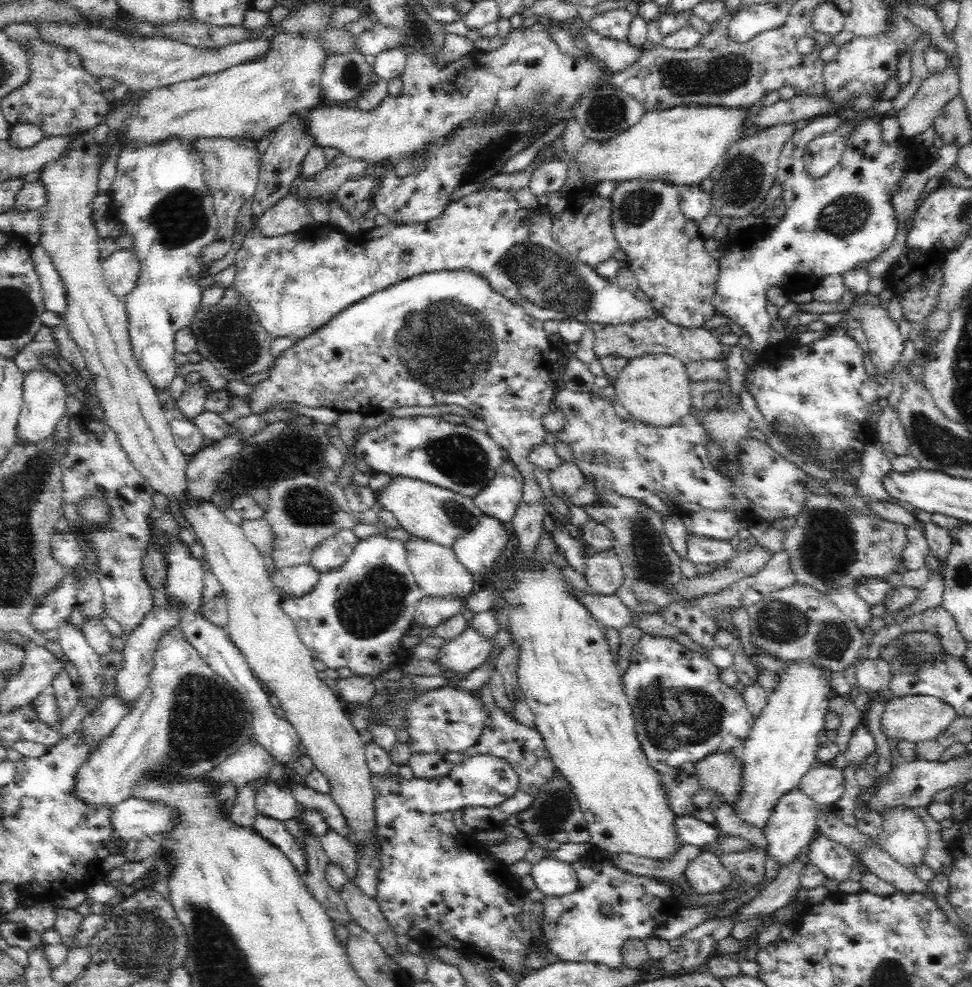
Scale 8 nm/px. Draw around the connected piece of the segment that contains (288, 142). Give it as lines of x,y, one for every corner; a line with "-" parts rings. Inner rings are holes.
296,114
288,120
284,125
280,126
276,138
270,141
267,150
260,154
260,172
257,188
253,194
253,202
251,211
254,215
260,216
264,214
271,206
278,204
281,198
290,194
290,186
294,182
294,178
299,175
301,164
306,153
312,147
312,138
309,138
303,127
301,126
301,115

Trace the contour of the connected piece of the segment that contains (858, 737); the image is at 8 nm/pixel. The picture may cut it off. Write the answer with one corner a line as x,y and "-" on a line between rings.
862,724
853,731
846,750
842,750
834,758
828,758
828,760
817,760
816,758
810,768
824,765
838,770
844,770
848,766
855,767
866,761
867,755
872,754
875,750
874,737
870,734
867,727

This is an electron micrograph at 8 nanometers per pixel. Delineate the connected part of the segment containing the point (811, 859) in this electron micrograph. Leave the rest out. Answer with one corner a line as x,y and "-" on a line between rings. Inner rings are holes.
817,833
807,848
806,862
817,866
827,878
848,880
856,858
848,846

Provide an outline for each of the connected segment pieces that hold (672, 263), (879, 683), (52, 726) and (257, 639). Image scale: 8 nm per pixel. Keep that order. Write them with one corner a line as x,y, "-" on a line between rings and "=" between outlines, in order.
627,180
624,182
619,182
612,192
610,198
610,222
612,227
612,232
614,233
617,245
620,250
626,253
626,259
630,262
629,270
635,275
637,280
637,285
644,294
646,298
650,300
651,305
655,306
655,309
664,316
664,318
673,325
683,326
683,327
700,327
704,325
706,320
710,319
712,314
712,284
714,280
718,278
718,261
712,258
705,249
705,237
698,230
698,226
694,221
687,220
687,218
682,214
681,211
681,194
679,187
676,184
668,183
664,180
=
868,657
852,663
856,681
870,694
886,688
886,684
891,682
891,664
880,657
876,659
=
51,682
44,690
38,693
38,696
30,702
28,707
34,711
34,715
38,717
40,723
44,723
50,731
60,734
64,719
68,717
68,714
61,710
60,703
57,692
=
211,503
190,508
186,512
185,518
188,527
198,537
197,542
203,547
203,556
210,563
210,569
220,582
222,593
225,594
229,603
228,615
230,620
226,627
229,630
228,635
231,642
243,654
254,676
278,699
279,706
285,712
285,719
299,734
301,750
312,759
313,766
321,770
328,778
329,792
353,828
353,833
348,836
348,840
356,848
358,864
360,864
357,887
363,890
364,894
376,900
378,854
372,852
372,848
370,848
370,838
374,836
374,825
372,825
374,793
371,783
372,772
365,756
365,741
359,730
353,725
349,711
339,704
338,696
330,690
322,679
318,678
318,671
312,665
314,659
310,655
310,649
300,640
298,633
294,630
294,623
281,610
281,599
270,589
268,572
264,567
262,555
246,539
240,526
232,524
223,512
219,512

